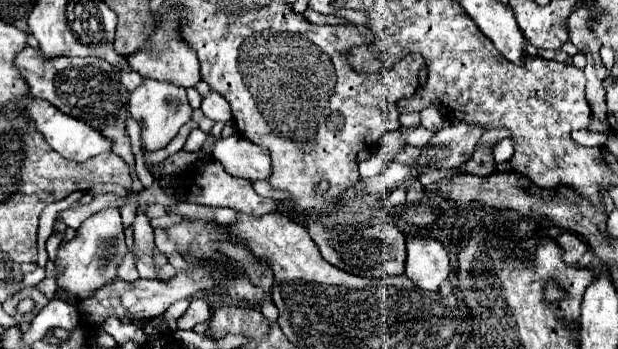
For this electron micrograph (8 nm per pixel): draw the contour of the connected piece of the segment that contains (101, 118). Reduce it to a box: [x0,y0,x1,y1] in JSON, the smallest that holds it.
[16,46,134,168]

